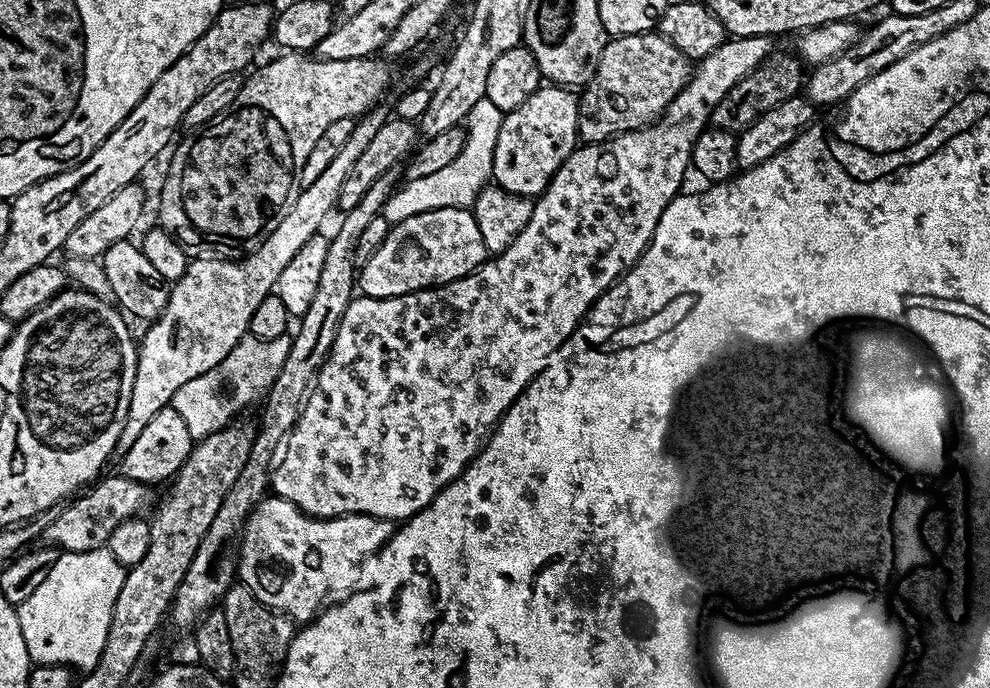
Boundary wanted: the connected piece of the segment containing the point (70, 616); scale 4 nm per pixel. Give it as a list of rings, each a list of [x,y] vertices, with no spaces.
[[[107,547],[89,552],[60,552],[42,586],[38,586],[38,590],[34,590],[34,594],[16,608],[18,626],[22,626],[22,638],[26,638],[29,661],[33,665],[66,664],[73,670],[92,669],[106,646],[114,602],[118,598],[118,590],[122,590],[125,571],[125,565],[119,564],[108,553]]]

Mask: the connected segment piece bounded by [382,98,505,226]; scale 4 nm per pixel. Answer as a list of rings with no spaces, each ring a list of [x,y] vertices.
[[[487,98],[478,101],[474,113],[476,128],[467,129],[468,137],[462,146],[462,154],[458,154],[458,158],[454,158],[450,166],[429,174],[427,178],[416,178],[401,183],[393,192],[392,197],[384,203],[382,215],[386,218],[388,225],[406,222],[406,218],[414,218],[414,214],[422,214],[426,210],[471,209],[478,194],[492,180],[494,146],[498,146],[498,130],[502,130],[504,114],[505,112],[498,110],[498,106],[494,106],[494,102],[490,102]]]

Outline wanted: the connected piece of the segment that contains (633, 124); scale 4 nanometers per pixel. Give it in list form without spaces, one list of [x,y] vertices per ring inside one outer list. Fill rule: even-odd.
[[[653,30],[651,32],[645,32],[642,36],[618,36],[609,39],[608,43],[604,45],[604,49],[600,55],[600,61],[594,70],[594,78],[589,84],[583,85],[582,91],[578,96],[580,101],[580,109],[578,110],[579,139],[586,144],[597,144],[598,142],[608,140],[610,137],[618,135],[620,132],[638,130],[639,128],[645,128],[647,124],[655,124],[656,121],[659,120],[660,115],[668,109],[670,102],[674,102],[676,95],[688,85],[688,81],[692,79],[693,71],[693,61],[689,60],[686,54],[682,54],[682,50],[678,50],[678,46],[674,46],[674,42],[670,42],[665,36],[661,36],[659,31]]]

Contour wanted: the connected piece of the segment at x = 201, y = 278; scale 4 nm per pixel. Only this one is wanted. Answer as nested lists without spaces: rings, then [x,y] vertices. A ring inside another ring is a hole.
[[[384,106],[372,108],[359,117],[354,130],[350,130],[350,138],[346,138],[342,150],[338,150],[338,154],[334,154],[330,166],[326,166],[326,170],[322,170],[322,175],[314,182],[310,182],[310,186],[300,188],[295,193],[294,199],[287,205],[282,222],[278,222],[278,227],[268,234],[262,242],[262,246],[258,246],[254,252],[249,252],[247,256],[239,260],[189,259],[186,274],[182,274],[182,278],[175,280],[169,287],[168,301],[161,310],[160,317],[145,327],[148,329],[145,330],[144,337],[139,337],[136,349],[134,386],[130,390],[130,404],[126,420],[116,442],[116,447],[121,453],[130,450],[130,446],[134,446],[134,438],[138,438],[138,434],[142,434],[142,429],[149,424],[150,418],[154,418],[154,414],[158,414],[158,410],[169,407],[174,394],[178,390],[182,390],[182,386],[186,386],[186,382],[190,382],[190,378],[198,378],[217,368],[222,362],[222,358],[226,358],[226,354],[230,354],[230,350],[238,341],[249,335],[248,327],[250,326],[250,318],[254,318],[254,310],[258,310],[262,298],[273,295],[278,274],[282,274],[282,269],[289,264],[290,258],[294,258],[294,254],[298,254],[298,250],[302,250],[302,246],[306,246],[306,242],[310,242],[310,238],[318,235],[323,229],[320,227],[323,226],[324,219],[332,211],[334,213],[337,211],[342,194],[342,184],[346,182],[350,170],[354,167],[354,162],[358,162],[362,150],[366,150],[366,146],[370,146],[374,134],[378,134],[378,130],[382,130],[382,126],[389,118],[389,109],[387,112]]]

